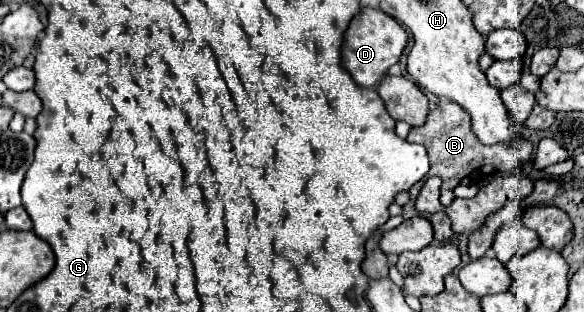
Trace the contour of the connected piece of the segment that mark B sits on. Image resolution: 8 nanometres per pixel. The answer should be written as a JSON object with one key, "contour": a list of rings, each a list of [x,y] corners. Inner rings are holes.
{"contour":[[[441,100],[437,104],[437,108],[429,112],[427,122],[423,126],[411,128],[407,140],[423,144],[427,148],[431,170],[422,180],[411,186],[411,190],[409,190],[411,200],[403,206],[403,218],[405,220],[419,214],[413,204],[415,204],[415,198],[419,194],[419,188],[422,188],[428,178],[438,176],[443,180],[443,184],[441,184],[441,204],[443,204],[443,208],[447,208],[453,202],[453,188],[455,186],[459,186],[459,184],[479,184],[483,176],[491,176],[497,170],[521,168],[529,162],[529,158],[533,154],[533,144],[525,142],[523,138],[509,140],[509,142],[499,142],[499,144],[491,144],[491,146],[481,144],[479,138],[475,138],[475,134],[471,130],[471,116],[459,104],[455,104],[451,100]],[[519,146],[525,146],[527,150],[515,150]]]}

